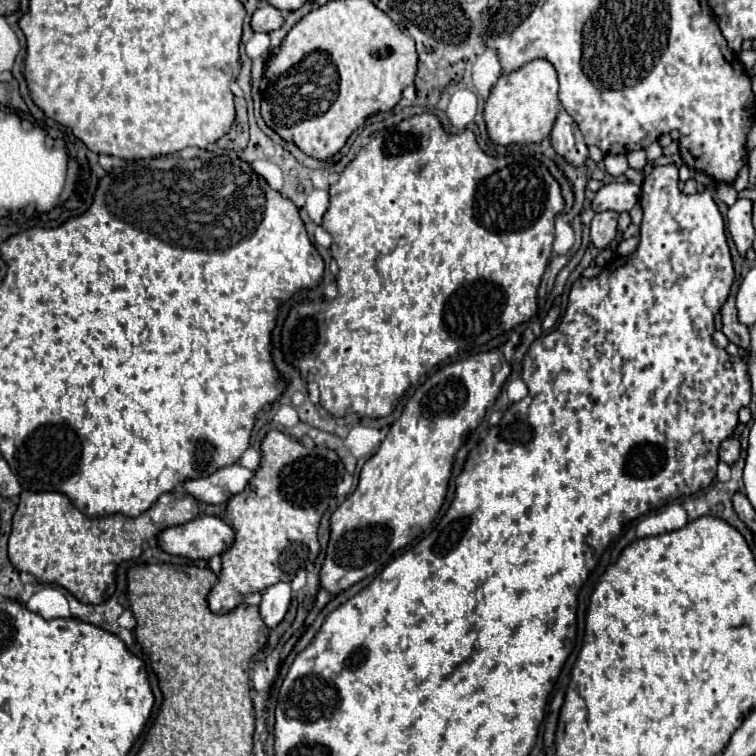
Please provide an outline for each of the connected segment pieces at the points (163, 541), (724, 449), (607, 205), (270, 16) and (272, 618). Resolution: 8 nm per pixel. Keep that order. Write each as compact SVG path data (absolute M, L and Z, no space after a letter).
M199 515L183 525L167 527L157 535L157 545L179 557L209 559L233 545L233 529L219 517Z
M729 437L719 445L719 459L725 461L727 465L735 463L739 459L739 453L741 453L741 445L739 445L739 439L735 437Z
M627 181L627 183L607 183L603 185L593 201L591 201L591 209L595 213L601 213L601 211L631 211L633 205L639 201L639 193L641 193L641 187Z
M261 5L253 17L251 17L251 29L253 31L275 31L283 25L283 13L275 9L273 5Z
M281 581L281 583L265 587L261 591L261 603L259 603L259 613L265 625L271 629L279 625L289 609L289 603L291 603L291 585L289 583Z

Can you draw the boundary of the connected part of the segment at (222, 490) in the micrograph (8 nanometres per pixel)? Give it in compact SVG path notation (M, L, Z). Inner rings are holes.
M235 463L201 479L187 479L183 487L201 503L227 503L231 495L237 495L237 491L245 489L249 475L253 475L253 471Z

